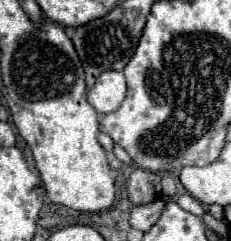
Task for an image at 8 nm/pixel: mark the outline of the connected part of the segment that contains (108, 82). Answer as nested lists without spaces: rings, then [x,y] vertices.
[[[105,71],[97,77],[93,89],[87,93],[87,101],[101,115],[115,111],[125,99],[125,77],[121,71]]]

